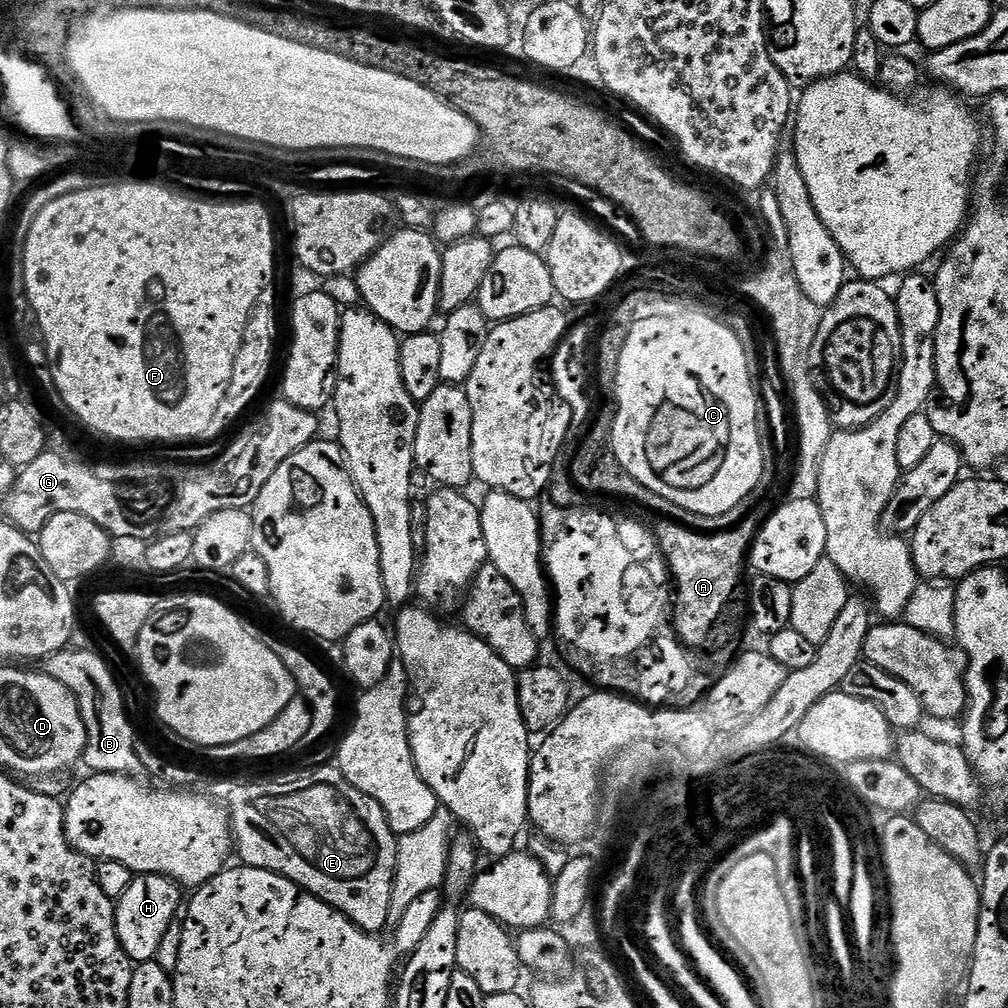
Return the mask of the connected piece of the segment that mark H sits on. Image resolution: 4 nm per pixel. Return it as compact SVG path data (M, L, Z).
M136 874L130 882L130 890L126 890L126 894L122 894L122 898L115 901L118 942L122 950L126 950L133 965L156 959L158 946L162 946L162 938L166 938L166 930L170 930L170 926L177 923L178 913L182 908L180 892L182 893L181 885L175 884L169 876Z

